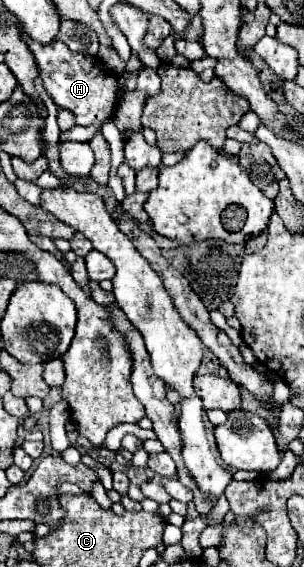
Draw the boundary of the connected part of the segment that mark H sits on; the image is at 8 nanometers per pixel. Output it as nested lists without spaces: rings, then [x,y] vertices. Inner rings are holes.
[[[22,34],[22,40],[28,44],[32,54],[36,56],[44,90],[54,100],[54,104],[62,110],[70,110],[74,114],[78,126],[94,124],[100,132],[102,124],[110,122],[110,118],[114,116],[116,106],[118,106],[120,88],[118,88],[114,74],[108,72],[106,68],[102,68],[98,58],[80,52],[72,52],[68,46],[60,44],[58,40],[54,40],[52,44],[46,44],[46,46],[40,42],[34,42],[32,38],[26,38],[26,34]]]

